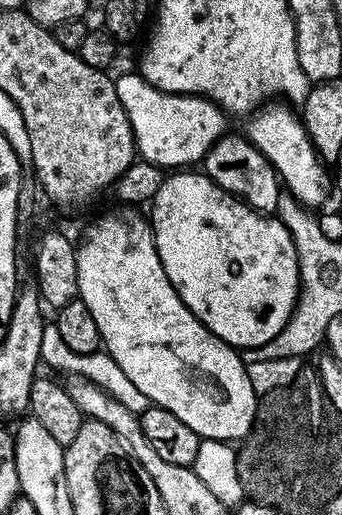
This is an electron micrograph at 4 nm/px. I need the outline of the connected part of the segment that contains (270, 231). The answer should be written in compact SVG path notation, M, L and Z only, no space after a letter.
M193 172L170 173L151 203L153 239L163 272L167 272L167 280L171 280L185 307L229 347L252 348L267 344L267 340L287 324L297 307L297 295L301 293L301 269L291 232L287 232L280 218L253 210L212 182L205 173L189 173Z

